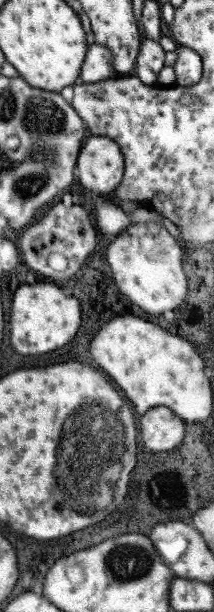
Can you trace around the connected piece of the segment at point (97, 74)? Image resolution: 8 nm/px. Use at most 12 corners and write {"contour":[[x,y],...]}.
{"contour":[[87,47],[80,70],[83,83],[115,76],[108,48]]}

